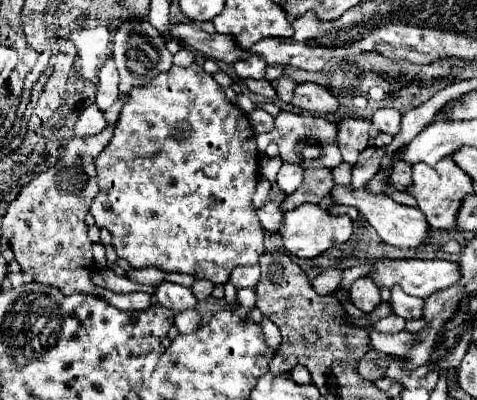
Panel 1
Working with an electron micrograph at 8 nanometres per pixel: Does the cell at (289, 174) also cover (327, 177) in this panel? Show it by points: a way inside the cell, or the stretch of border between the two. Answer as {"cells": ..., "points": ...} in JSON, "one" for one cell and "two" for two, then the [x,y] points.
{"cells":"two","points":[[286,196],[289,196],[289,194],[294,194],[295,190],[297,190],[297,188],[299,188],[299,186],[303,183],[304,169]]}

